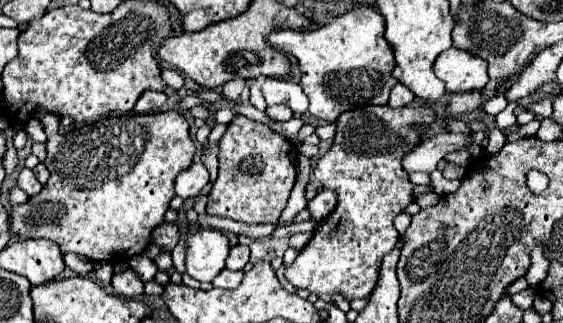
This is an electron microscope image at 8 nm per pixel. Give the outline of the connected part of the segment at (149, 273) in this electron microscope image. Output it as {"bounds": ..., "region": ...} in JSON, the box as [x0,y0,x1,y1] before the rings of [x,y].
{"bounds":[129,253,158,283],"region":[[[143,253],[137,255],[137,257],[133,257],[133,259],[129,259],[129,265],[131,265],[133,269],[137,269],[137,273],[141,275],[141,279],[143,279],[145,283],[151,281],[151,279],[157,275],[158,268],[155,262]]]}

